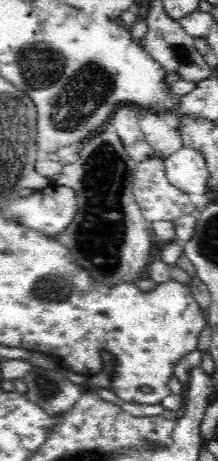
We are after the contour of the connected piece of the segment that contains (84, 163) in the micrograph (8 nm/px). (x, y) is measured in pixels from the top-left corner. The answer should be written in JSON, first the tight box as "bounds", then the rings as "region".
{"bounds":[55,130,151,286],"region":[[[103,130],[91,136],[83,148],[79,150],[79,158],[73,164],[65,164],[61,174],[55,176],[57,184],[69,186],[75,190],[77,214],[74,214],[73,224],[59,234],[55,239],[61,245],[69,247],[74,262],[83,266],[93,281],[102,282],[106,286],[115,286],[119,282],[135,282],[145,276],[149,252],[151,252],[150,222],[145,220],[141,207],[133,194],[133,180],[136,162],[125,152],[119,136],[111,130]]]}

